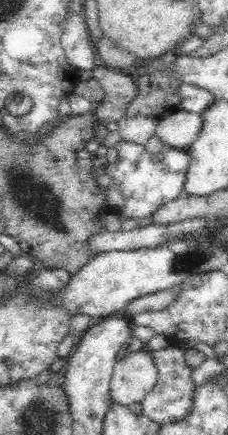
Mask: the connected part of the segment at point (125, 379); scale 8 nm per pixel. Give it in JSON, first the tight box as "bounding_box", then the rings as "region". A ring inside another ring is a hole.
{"bounding_box":[109,349,158,406],"region":[[[146,349],[127,353],[114,365],[109,382],[112,402],[129,406],[141,402],[155,386],[158,371],[152,353]]]}

